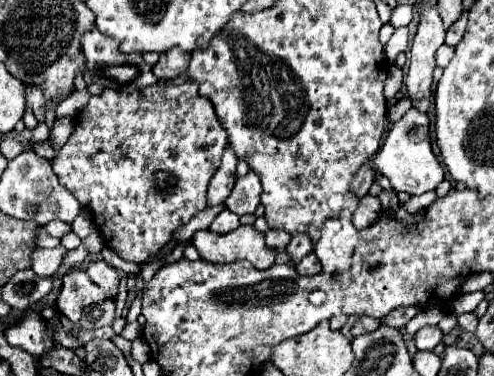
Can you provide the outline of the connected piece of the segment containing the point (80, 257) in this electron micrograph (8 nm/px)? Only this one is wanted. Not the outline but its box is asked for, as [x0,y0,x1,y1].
[62,245,88,269]

